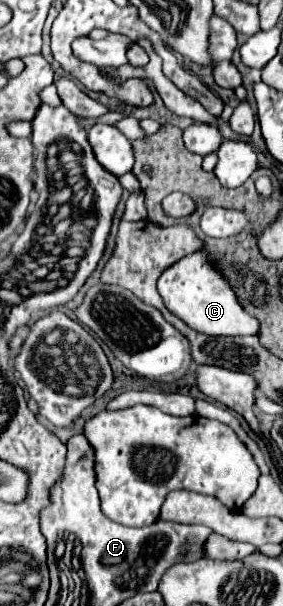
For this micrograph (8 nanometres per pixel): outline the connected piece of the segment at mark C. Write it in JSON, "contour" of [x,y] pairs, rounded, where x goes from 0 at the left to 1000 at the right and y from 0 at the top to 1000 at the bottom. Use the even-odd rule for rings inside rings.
{"contour":[[[693,416],[657,422],[587,442],[558,459],[565,492],[601,518],[636,525],[657,538],[728,554],[862,554],[912,548],[912,528],[876,521],[834,498],[820,475],[784,462],[784,455],[728,436],[735,419]]]}

